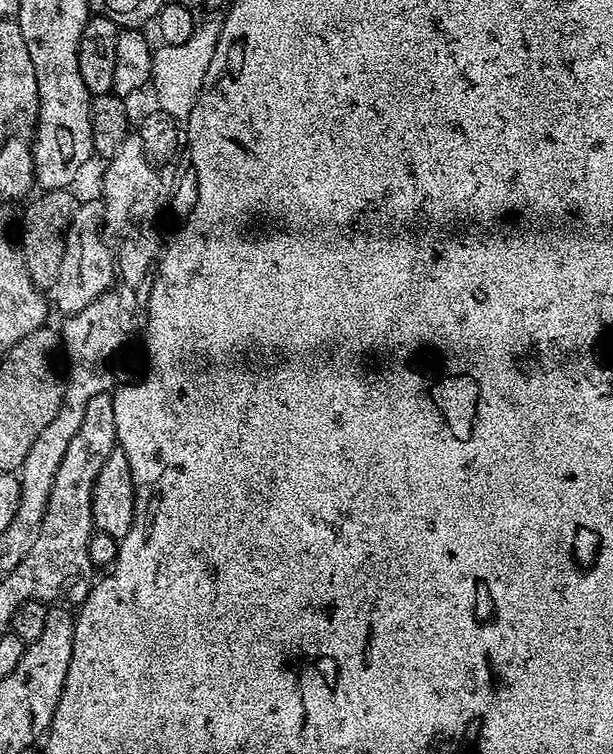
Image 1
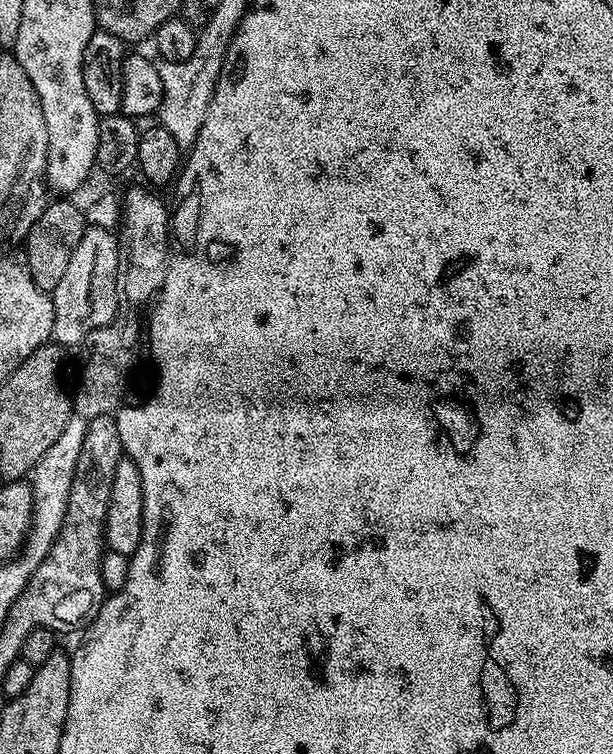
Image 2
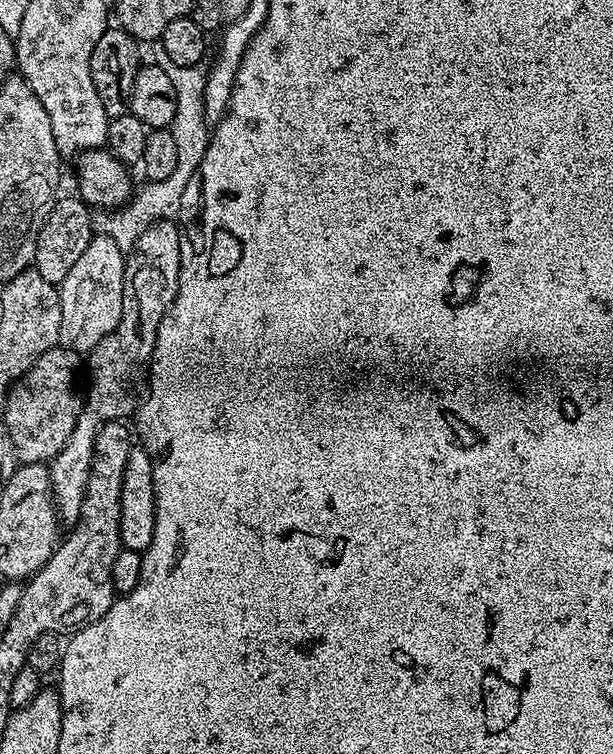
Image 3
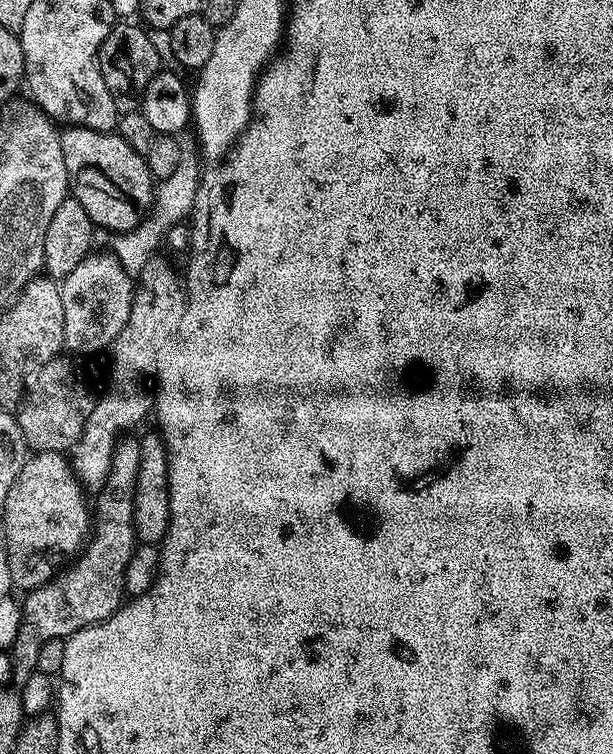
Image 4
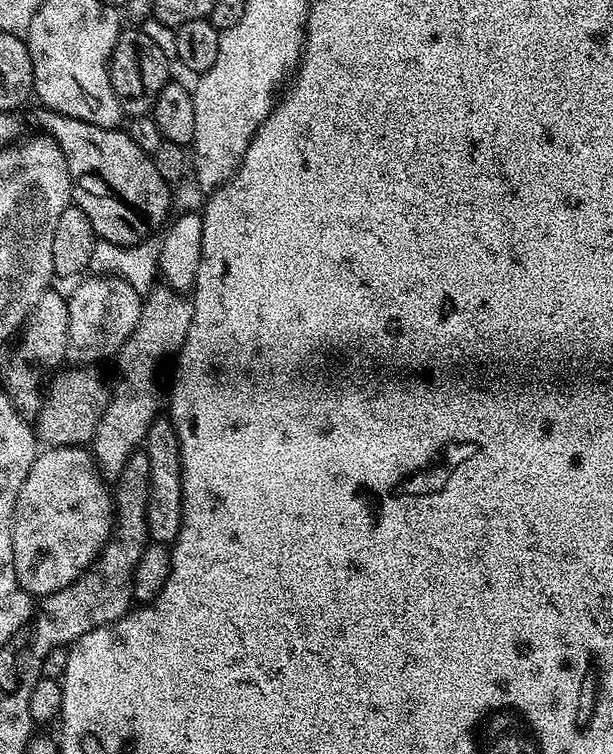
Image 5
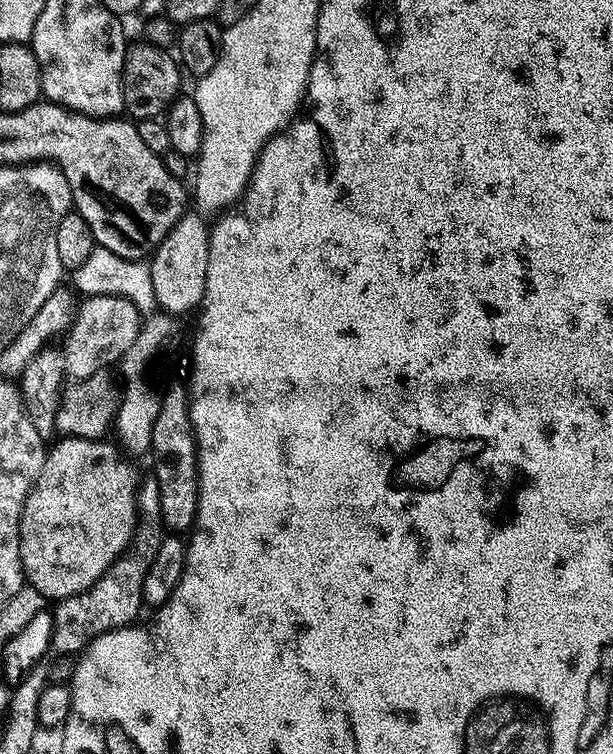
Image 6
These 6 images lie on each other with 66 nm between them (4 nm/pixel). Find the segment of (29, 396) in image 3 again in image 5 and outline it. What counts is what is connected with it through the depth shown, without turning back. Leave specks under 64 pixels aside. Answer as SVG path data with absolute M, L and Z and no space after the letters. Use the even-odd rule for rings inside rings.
M64 366L55 373L44 392L44 401L38 404L34 416L34 431L41 445L50 448L74 448L84 446L91 441L98 422L106 410L110 399L109 389L104 389L100 376L96 372L87 372L84 368Z

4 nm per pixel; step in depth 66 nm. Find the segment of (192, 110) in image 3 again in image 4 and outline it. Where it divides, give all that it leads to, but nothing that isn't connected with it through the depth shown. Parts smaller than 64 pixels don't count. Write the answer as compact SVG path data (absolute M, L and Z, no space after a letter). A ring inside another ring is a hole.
M181 143L180 149L182 150L182 159L178 161L174 174L170 174L170 178L159 181L155 185L152 207L147 217L140 221L138 227L111 237L111 251L120 259L122 266L129 274L138 274L143 270L143 267L140 265L140 256L151 257L155 253L155 248L160 243L165 243L171 229L183 225L186 217L196 206L196 192L200 188L202 179L202 171L200 172L202 156L195 143Z

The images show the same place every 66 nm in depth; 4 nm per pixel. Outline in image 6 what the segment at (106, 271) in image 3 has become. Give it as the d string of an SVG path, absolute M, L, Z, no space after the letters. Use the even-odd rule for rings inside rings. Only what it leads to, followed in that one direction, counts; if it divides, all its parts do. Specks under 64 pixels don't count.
M90 296L83 301L76 309L75 317L72 321L72 327L68 329L63 337L64 348L62 347L62 368L72 375L73 381L88 380L90 374L103 372L111 369L113 365L120 361L130 350L130 342L138 338L140 325L142 323L142 314L135 308L125 296Z

